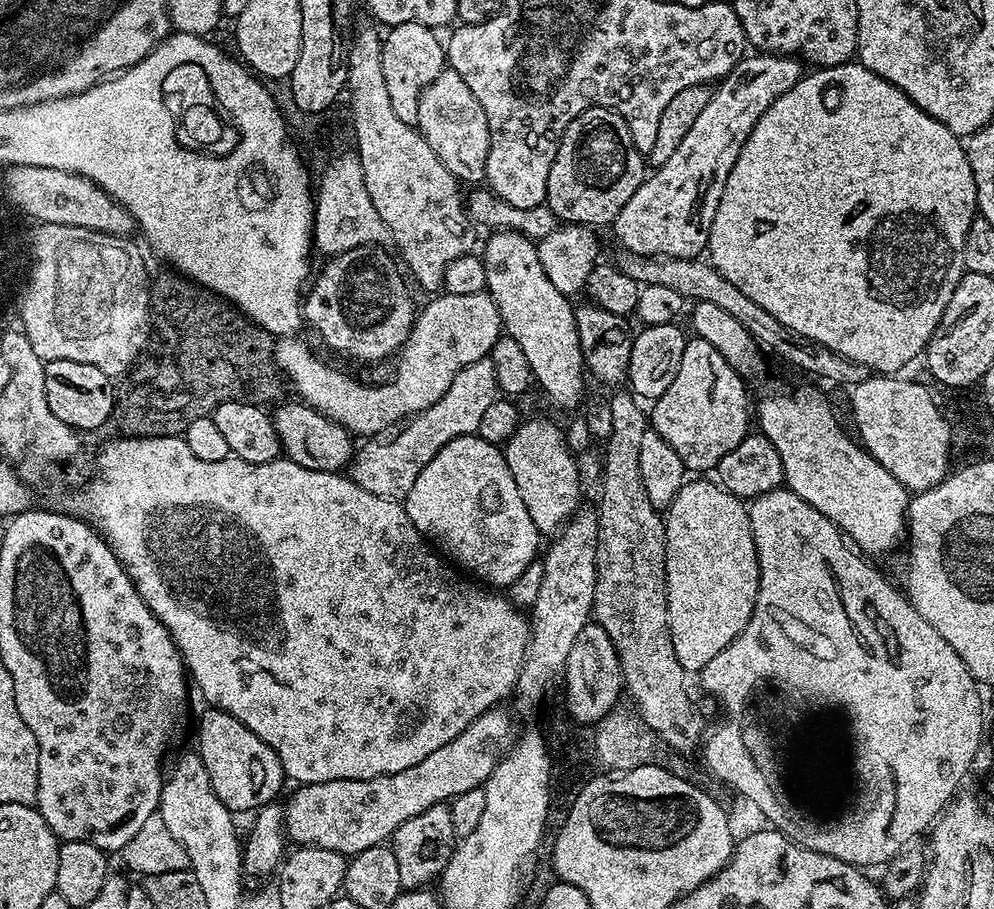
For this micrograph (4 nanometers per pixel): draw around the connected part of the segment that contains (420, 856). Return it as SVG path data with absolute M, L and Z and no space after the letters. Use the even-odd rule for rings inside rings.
M447 803L435 804L422 814L414 814L393 834L390 847L394 858L398 858L398 875L402 878L402 889L420 890L437 879L444 867L452 860L458 843L454 832L451 810Z

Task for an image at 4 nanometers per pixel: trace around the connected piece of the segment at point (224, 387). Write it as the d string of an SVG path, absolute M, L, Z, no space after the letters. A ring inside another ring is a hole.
M171 271L164 272L160 277L153 279L150 284L150 339L148 347L140 353L139 360L132 365L127 373L124 385L119 385L115 393L116 407L114 409L114 424L121 428L124 436L180 436L194 422L203 416L211 416L212 411L222 402L231 400L241 400L247 404L259 404L261 406L271 405L279 401L280 396L286 389L285 381L282 379L282 373L276 366L276 350L274 347L274 338L266 330L262 330L253 320L249 320L234 305L222 299L221 296L215 296L208 288L203 288L201 284L195 284L187 276L173 274Z

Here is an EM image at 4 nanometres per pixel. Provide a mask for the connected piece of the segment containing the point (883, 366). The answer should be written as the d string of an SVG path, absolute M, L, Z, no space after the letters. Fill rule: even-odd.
M849 62L847 64L839 64L833 68L812 70L809 76L808 73L801 75L798 83L786 94L782 94L775 100L770 106L770 110L766 110L766 114L762 114L762 118L758 118L754 130L746 138L746 142L738 154L738 160L734 162L734 170L730 170L730 178L726 178L726 190L722 190L722 202L718 202L718 210L714 214L714 222L710 226L710 238L708 239L706 256L722 274L722 278L726 278L729 282L734 282L734 286L738 286L738 290L742 290L742 294L746 294L746 298L750 298L753 302L758 302L758 306L762 306L762 310L770 310L770 314L774 318L778 318L778 322L782 322L782 326L790 326L790 330L802 334L807 340L818 342L832 352L842 354L846 358L866 366L873 373L896 374L901 371L899 368L906 367L919 352L921 355L927 349L930 338L946 310L946 302L950 302L950 294L954 294L954 286L958 286L961 276L966 271L962 262L962 246L966 242L966 230L970 230L970 222L976 219L977 215L974 174L970 174L968 153L961 137L955 136L946 126L942 126L942 122L938 122L933 116L926 114L910 97L902 94L902 90L898 90L890 82L878 78L878 74L866 70L859 62Z

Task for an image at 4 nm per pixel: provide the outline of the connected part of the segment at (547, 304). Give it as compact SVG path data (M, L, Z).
M496 230L484 244L482 259L486 268L486 291L492 297L492 301L498 306L500 323L503 331L518 346L522 346L526 354L526 362L532 371L533 381L544 387L544 392L560 408L572 408L581 403L586 395L584 380L586 381L586 369L582 350L578 342L578 330L576 329L576 313L574 304L567 296L563 296L554 287L554 282L546 278L546 270L542 270L542 262L538 262L538 250L536 244L528 236L520 232L506 232Z

